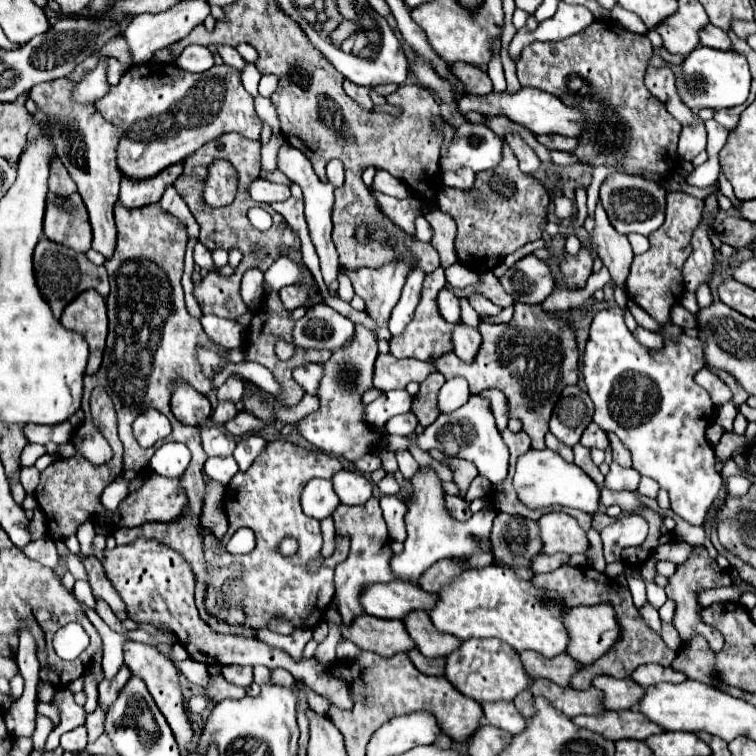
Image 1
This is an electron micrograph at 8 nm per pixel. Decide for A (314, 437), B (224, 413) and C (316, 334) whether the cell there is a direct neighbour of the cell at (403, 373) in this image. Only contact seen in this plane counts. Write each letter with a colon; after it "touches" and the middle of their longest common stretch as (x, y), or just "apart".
A: touches (373, 370)
B: apart
C: apart

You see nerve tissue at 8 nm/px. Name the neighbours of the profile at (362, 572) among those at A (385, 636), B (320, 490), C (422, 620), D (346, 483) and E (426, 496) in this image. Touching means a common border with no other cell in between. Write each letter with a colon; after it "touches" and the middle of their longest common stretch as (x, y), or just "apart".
A: touches (352, 621)
B: touches (335, 510)
C: apart
D: touches (358, 504)
E: touches (390, 567)

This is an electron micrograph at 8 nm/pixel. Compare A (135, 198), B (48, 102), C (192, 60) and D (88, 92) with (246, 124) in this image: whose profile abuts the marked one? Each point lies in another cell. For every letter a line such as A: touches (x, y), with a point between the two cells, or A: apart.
A: touches (151, 176)
B: touches (119, 138)
C: touches (192, 71)
D: touches (102, 96)

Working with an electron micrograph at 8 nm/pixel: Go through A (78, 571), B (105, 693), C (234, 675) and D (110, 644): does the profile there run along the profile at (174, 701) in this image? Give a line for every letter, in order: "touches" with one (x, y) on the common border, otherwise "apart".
A: apart
B: touches (128, 668)
C: apart
D: touches (123, 652)

